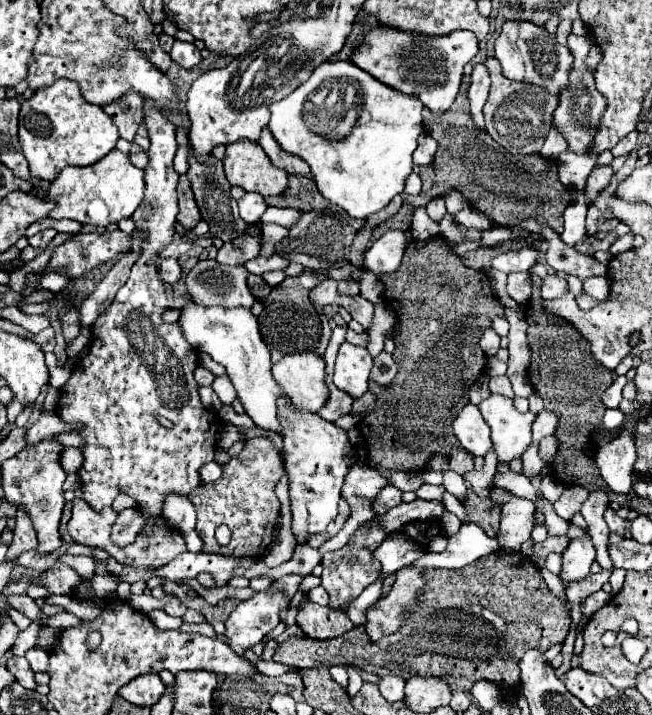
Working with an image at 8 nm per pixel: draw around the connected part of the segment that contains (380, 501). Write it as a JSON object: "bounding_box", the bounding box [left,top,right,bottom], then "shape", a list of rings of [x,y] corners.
{"bounding_box":[372,485,402,515],"shape":[[[386,485],[386,487],[376,495],[376,499],[374,499],[374,503],[372,503],[374,515],[384,515],[384,513],[390,511],[392,507],[400,505],[400,503],[402,503],[400,497],[402,497],[402,491],[400,491],[400,489],[396,489],[394,485]]]}

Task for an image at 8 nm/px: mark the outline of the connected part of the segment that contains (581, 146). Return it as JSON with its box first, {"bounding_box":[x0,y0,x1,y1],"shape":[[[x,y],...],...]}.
{"bounding_box":[554,35,606,153],"shape":[[[570,35],[568,49],[576,57],[576,61],[574,61],[574,71],[570,71],[570,87],[568,87],[568,91],[564,91],[560,95],[558,109],[554,111],[554,127],[562,131],[562,135],[566,137],[566,141],[570,145],[570,151],[586,153],[586,147],[590,147],[588,143],[594,137],[594,131],[598,127],[598,117],[606,109],[606,99],[602,99],[602,95],[598,95],[598,91],[594,87],[594,73],[584,67],[584,59],[590,51],[588,39],[578,37],[578,35]]]}

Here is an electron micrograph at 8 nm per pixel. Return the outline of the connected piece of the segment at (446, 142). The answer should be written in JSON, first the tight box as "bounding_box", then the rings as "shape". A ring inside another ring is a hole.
{"bounding_box":[404,79,572,233],"shape":[[[464,79],[454,105],[438,119],[430,119],[430,113],[424,109],[424,127],[438,141],[434,187],[416,197],[404,195],[404,199],[408,199],[414,207],[420,207],[428,205],[432,197],[442,197],[448,189],[458,189],[476,211],[482,211],[490,219],[492,225],[510,225],[516,223],[516,217],[528,217],[556,233],[562,233],[562,213],[572,199],[572,191],[560,183],[556,161],[542,159],[540,155],[510,155],[504,147],[490,139],[486,131],[478,131],[468,115],[470,103],[466,99],[466,91],[468,83]]]}

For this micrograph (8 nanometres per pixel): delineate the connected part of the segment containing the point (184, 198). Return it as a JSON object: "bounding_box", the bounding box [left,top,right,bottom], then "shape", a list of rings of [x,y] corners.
{"bounding_box":[178,175,200,231],"shape":[[[180,175],[180,181],[178,181],[178,207],[180,207],[178,223],[190,231],[200,221],[200,211],[196,207],[190,181],[186,175]]]}

